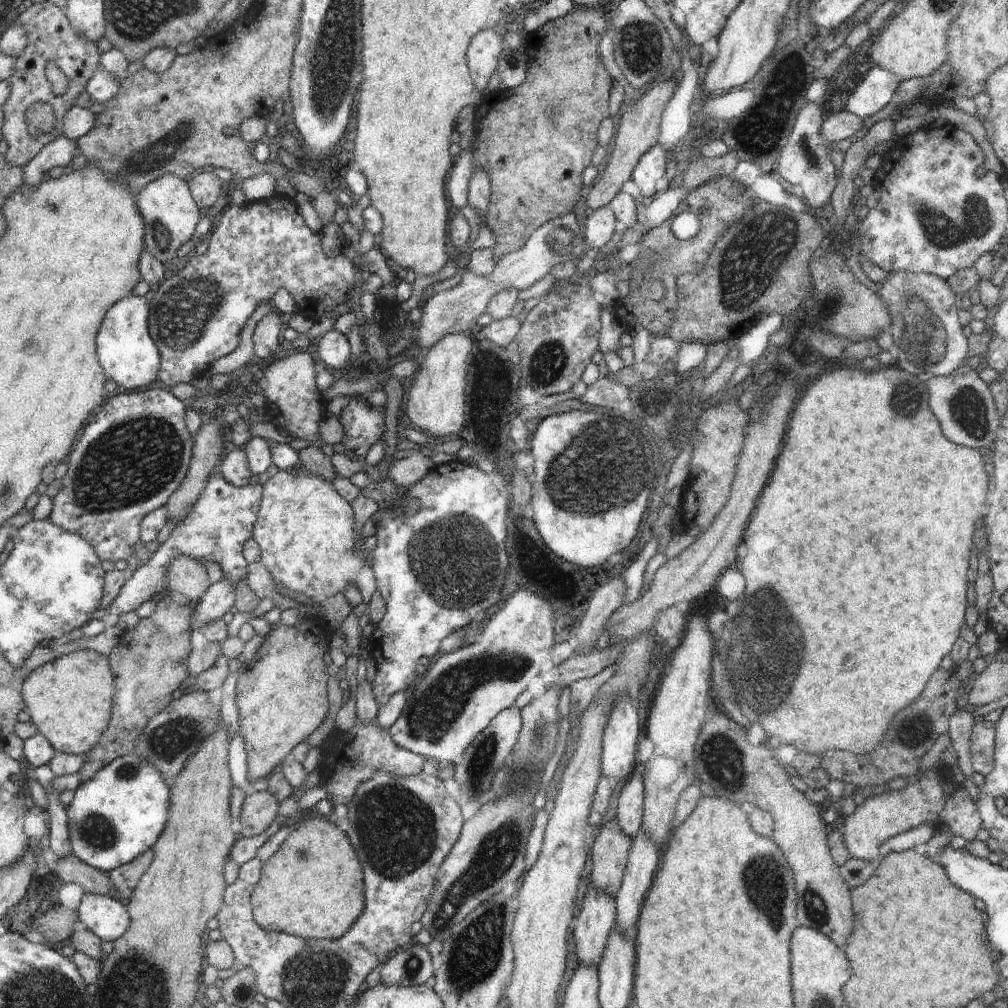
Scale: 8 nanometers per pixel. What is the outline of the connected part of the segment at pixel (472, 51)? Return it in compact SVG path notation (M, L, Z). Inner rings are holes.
M492 29L480 31L467 48L467 65L478 94L487 91L490 76L497 71L500 55L506 44Z

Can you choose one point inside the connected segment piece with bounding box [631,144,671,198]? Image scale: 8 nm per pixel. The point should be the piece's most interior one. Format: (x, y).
(651, 167)

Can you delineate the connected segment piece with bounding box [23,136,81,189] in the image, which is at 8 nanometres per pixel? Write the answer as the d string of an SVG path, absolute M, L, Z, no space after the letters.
M66 136L53 140L52 143L46 145L32 158L28 164L23 166L23 182L25 186L29 189L35 189L54 166L70 167L76 154L81 154L81 150L75 140Z

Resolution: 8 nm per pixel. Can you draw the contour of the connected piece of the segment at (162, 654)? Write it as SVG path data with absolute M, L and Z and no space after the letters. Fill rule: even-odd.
M172 596L165 598L156 605L156 610L152 616L147 619L141 619L136 629L126 630L120 637L116 648L107 656L109 665L114 677L115 691L112 699L111 717L108 721L108 726L100 735L98 742L92 750L89 750L85 755L85 761L78 771L81 784L92 780L92 777L107 764L110 764L118 757L126 756L128 753L137 750L137 740L144 732L144 727L147 722L156 716L160 711L163 711L168 703L173 699L172 692L180 689L180 684L189 675L187 673L187 658L192 649L190 646L191 614L193 613L194 605L178 606L173 601Z

